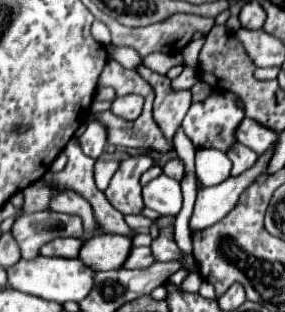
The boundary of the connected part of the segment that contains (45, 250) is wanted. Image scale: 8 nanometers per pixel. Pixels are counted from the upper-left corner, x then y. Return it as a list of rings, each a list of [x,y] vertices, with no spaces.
[[[56,238],[54,242],[48,242],[40,248],[42,256],[62,256],[62,258],[76,258],[78,250],[82,246],[82,240],[78,238]]]

